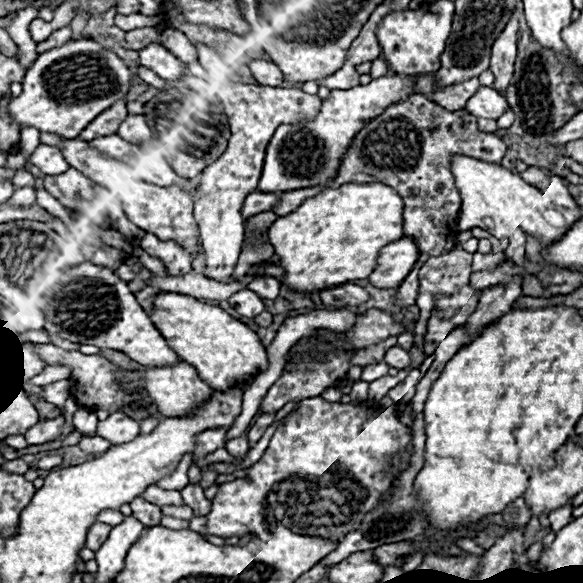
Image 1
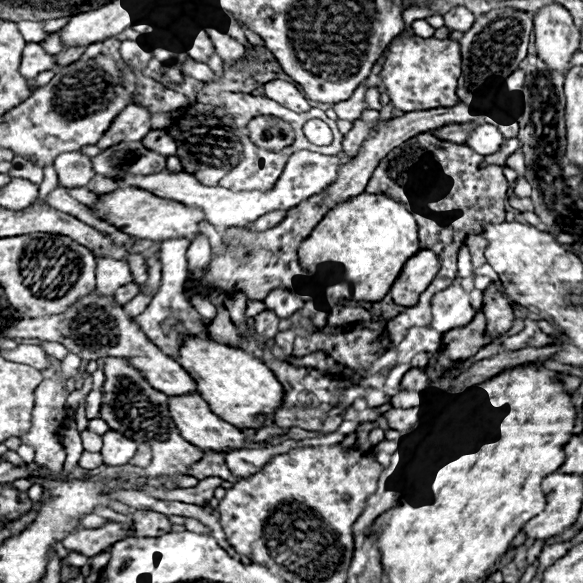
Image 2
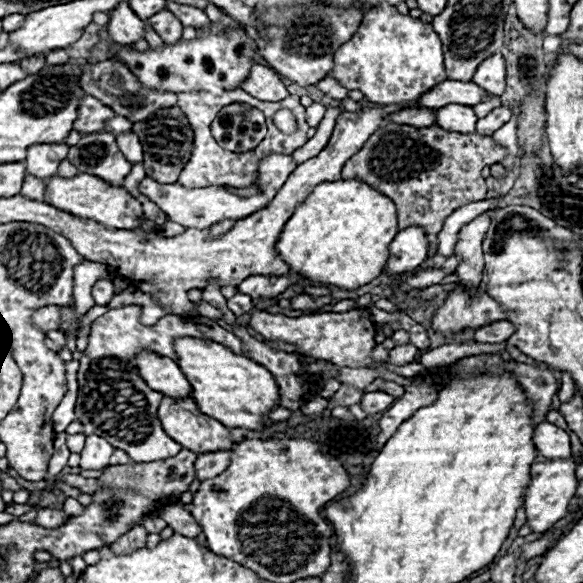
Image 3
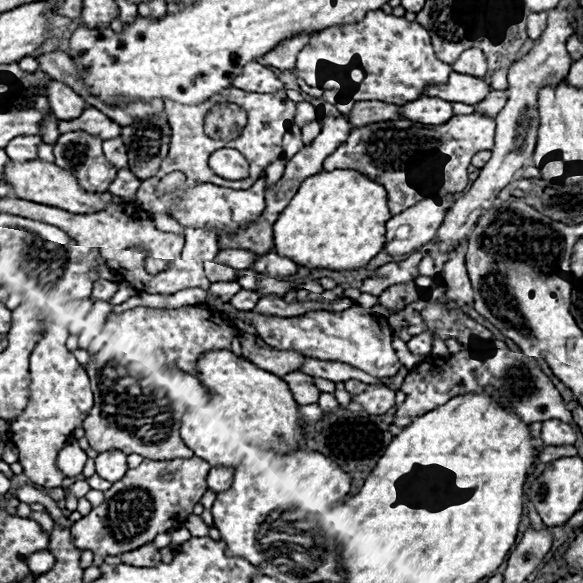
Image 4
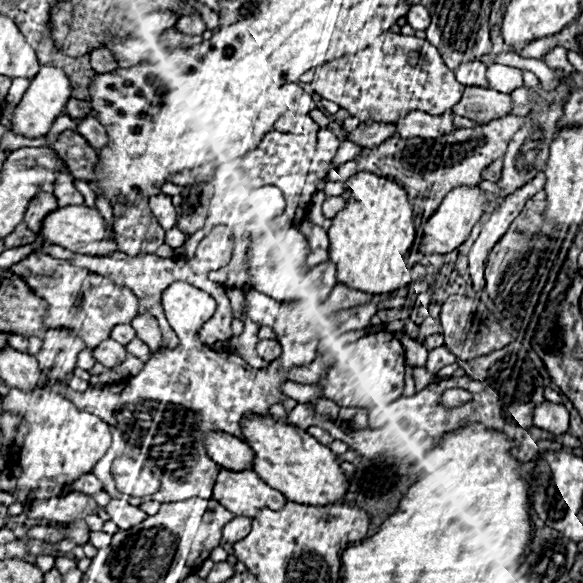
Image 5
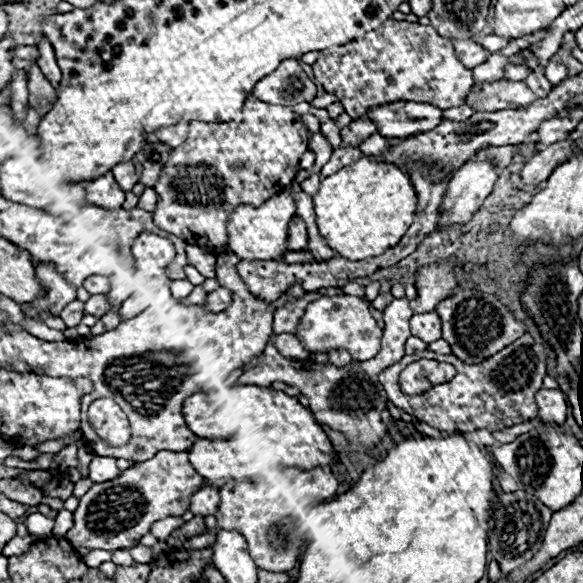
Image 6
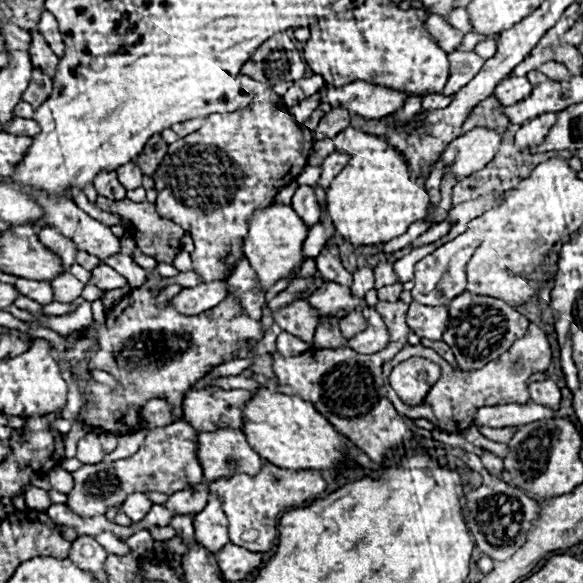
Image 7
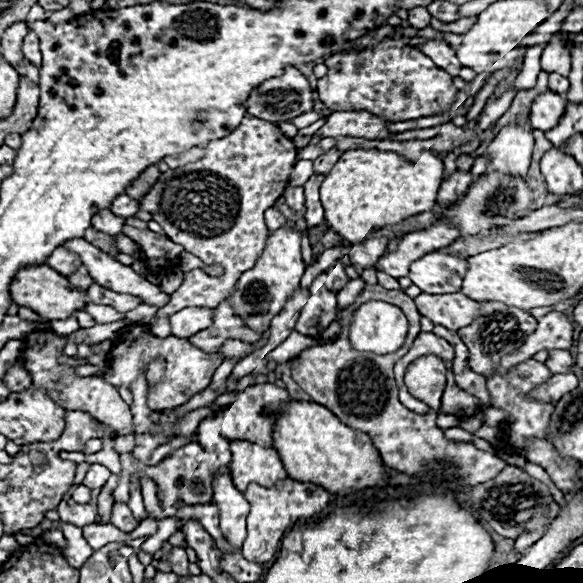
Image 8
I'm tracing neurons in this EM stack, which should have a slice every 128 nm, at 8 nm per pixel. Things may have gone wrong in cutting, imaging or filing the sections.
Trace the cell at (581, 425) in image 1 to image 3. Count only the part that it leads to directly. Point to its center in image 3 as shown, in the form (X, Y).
(553, 443)

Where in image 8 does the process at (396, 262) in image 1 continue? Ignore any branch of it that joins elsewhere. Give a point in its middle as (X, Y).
(512, 153)

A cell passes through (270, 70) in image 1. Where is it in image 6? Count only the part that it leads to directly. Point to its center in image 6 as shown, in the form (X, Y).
(288, 86)

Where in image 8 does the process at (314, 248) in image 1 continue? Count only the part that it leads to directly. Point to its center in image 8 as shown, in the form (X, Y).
(366, 191)

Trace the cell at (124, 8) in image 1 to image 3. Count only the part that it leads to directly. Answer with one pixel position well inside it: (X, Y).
(146, 6)

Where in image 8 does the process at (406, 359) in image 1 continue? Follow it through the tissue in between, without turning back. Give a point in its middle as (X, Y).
(452, 311)

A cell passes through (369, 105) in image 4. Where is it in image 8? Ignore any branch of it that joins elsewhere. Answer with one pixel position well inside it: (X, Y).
(324, 163)

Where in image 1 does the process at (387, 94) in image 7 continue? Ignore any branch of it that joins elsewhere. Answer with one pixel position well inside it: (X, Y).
(488, 104)

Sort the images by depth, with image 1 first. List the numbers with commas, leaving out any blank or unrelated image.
1, 2, 3, 4, 5, 6, 7, 8

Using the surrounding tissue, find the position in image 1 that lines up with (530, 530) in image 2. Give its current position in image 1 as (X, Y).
(550, 488)

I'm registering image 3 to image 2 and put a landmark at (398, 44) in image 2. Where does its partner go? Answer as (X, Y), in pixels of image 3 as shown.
(374, 23)

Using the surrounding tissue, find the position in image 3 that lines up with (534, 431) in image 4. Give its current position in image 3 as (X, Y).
(527, 431)

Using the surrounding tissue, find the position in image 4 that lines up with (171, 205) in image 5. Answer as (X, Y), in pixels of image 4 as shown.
(123, 153)

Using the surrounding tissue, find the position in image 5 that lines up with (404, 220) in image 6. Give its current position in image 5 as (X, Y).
(410, 227)

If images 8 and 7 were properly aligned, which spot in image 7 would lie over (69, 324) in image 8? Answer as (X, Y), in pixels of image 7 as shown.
(68, 293)

